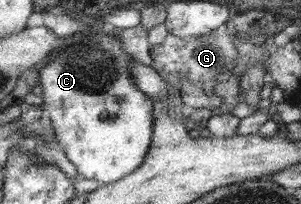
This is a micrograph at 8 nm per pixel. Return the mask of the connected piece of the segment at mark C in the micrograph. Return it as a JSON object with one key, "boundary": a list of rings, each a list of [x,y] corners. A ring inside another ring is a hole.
{"boundary":[[[104,27],[100,32],[90,32],[88,39],[86,34],[80,34],[80,36],[72,36],[72,44],[68,44],[68,48],[62,48],[56,52],[54,60],[48,65],[42,67],[39,72],[39,84],[42,87],[43,96],[43,110],[48,113],[49,118],[54,128],[54,135],[56,143],[66,155],[67,158],[77,167],[79,174],[84,178],[95,179],[99,186],[110,184],[112,182],[121,181],[124,177],[137,171],[140,166],[145,162],[146,156],[149,154],[149,149],[153,141],[154,130],[154,104],[146,94],[142,93],[142,90],[135,83],[133,76],[133,59],[130,54],[122,48],[122,40],[119,36],[114,36],[111,32],[116,30],[109,30],[110,27]]]}

